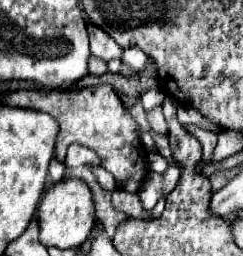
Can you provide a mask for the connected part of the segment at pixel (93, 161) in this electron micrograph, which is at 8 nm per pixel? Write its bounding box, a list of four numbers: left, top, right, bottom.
[66,145,100,169]

